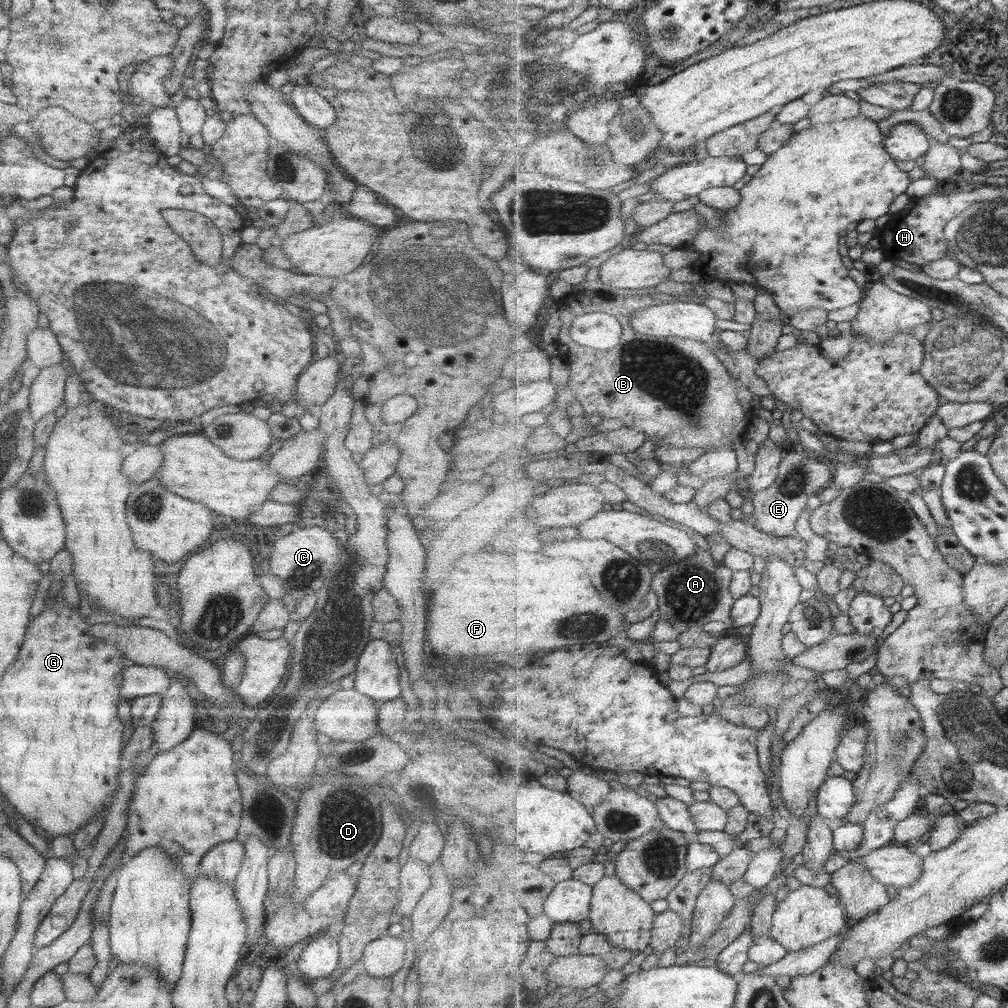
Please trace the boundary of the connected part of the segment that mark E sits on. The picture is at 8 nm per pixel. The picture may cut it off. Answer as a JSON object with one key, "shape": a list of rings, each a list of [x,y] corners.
{"shape":[[[789,447],[780,464],[777,480],[766,489],[751,493],[754,506],[754,527],[775,537],[796,534],[797,522],[807,506],[809,496],[821,493],[824,488],[833,484],[834,473],[830,461],[820,459],[803,449]]]}

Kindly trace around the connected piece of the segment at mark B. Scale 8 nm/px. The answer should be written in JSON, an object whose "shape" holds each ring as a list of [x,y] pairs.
{"shape":[[[616,291],[614,293],[612,292],[610,293],[604,293],[604,292],[603,293],[592,293],[592,292],[591,293],[581,293],[581,292],[573,293],[571,292],[565,297],[561,297],[560,299],[556,300],[559,306],[559,309],[557,310],[557,312],[558,312],[559,319],[561,321],[560,330],[558,332],[558,338],[559,338],[559,334],[561,334],[561,351],[564,354],[567,354],[567,353],[571,354],[570,359],[569,359],[570,360],[569,368],[573,368],[573,372],[570,372],[567,376],[568,380],[566,381],[566,384],[567,386],[573,387],[573,395],[575,396],[575,400],[577,400],[577,402],[582,404],[586,413],[588,413],[591,416],[600,415],[605,420],[609,420],[609,418],[618,418],[624,423],[625,427],[635,428],[637,430],[640,430],[641,432],[645,434],[647,438],[655,438],[656,444],[658,446],[664,446],[664,444],[667,444],[673,447],[685,448],[685,449],[702,448],[702,450],[704,450],[705,453],[709,453],[713,450],[717,450],[718,448],[726,448],[726,446],[728,446],[728,448],[735,448],[735,440],[733,440],[733,435],[735,434],[737,425],[740,422],[743,422],[744,420],[749,420],[749,417],[755,414],[755,411],[745,410],[745,406],[743,406],[743,404],[739,402],[739,396],[737,396],[737,392],[739,392],[739,384],[737,384],[738,380],[735,380],[735,378],[731,376],[731,372],[729,372],[729,370],[727,370],[727,368],[725,368],[725,366],[721,364],[721,360],[719,360],[719,358],[717,358],[717,356],[715,355],[715,350],[713,349],[711,343],[707,340],[699,341],[699,340],[693,340],[693,339],[687,339],[687,338],[679,338],[677,336],[653,336],[653,335],[647,336],[646,334],[639,334],[630,325],[630,322],[631,322],[630,318],[631,316],[634,315],[635,312],[639,312],[639,310],[643,310],[643,308],[649,308],[649,306],[655,306],[657,304],[669,304],[669,302],[679,302],[680,300],[683,300],[683,299],[677,298],[669,294],[661,294],[661,293],[656,293],[655,295],[636,296],[633,298],[628,298],[628,297],[622,297],[621,292],[619,291]]]}

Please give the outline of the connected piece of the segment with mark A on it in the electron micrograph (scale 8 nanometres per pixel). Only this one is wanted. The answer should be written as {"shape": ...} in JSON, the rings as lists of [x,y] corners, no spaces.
{"shape":[[[699,544],[699,549],[691,556],[664,566],[662,571],[654,575],[652,590],[658,597],[659,616],[670,620],[680,633],[697,626],[704,627],[713,621],[733,627],[731,613],[736,601],[730,591],[733,575],[734,572],[722,561],[715,560],[709,546]]]}

